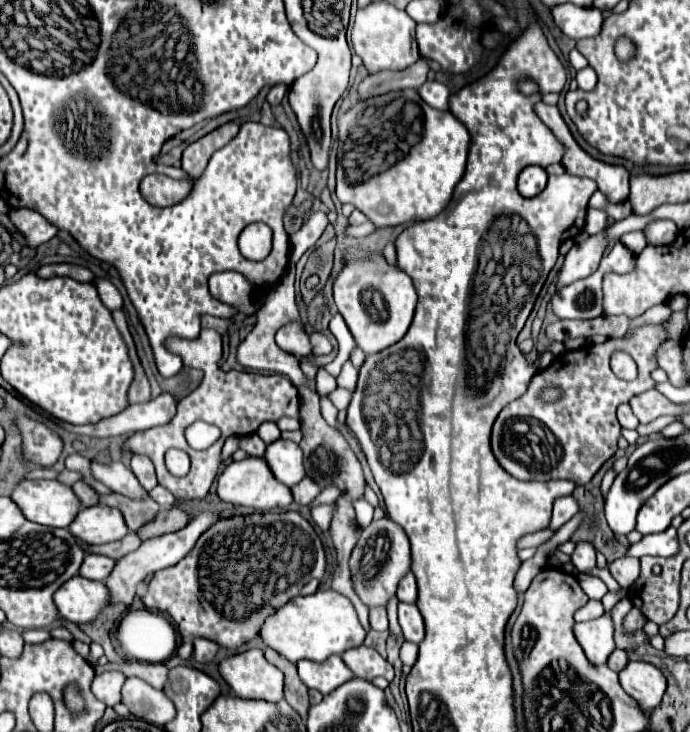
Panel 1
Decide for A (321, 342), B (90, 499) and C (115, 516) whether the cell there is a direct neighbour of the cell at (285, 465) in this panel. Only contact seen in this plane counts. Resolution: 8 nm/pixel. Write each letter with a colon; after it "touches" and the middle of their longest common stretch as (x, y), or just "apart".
A: apart
B: apart
C: apart

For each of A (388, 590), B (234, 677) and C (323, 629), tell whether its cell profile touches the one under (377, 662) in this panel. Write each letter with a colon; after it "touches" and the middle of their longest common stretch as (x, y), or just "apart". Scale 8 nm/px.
A: apart
B: apart
C: touches (352, 647)

